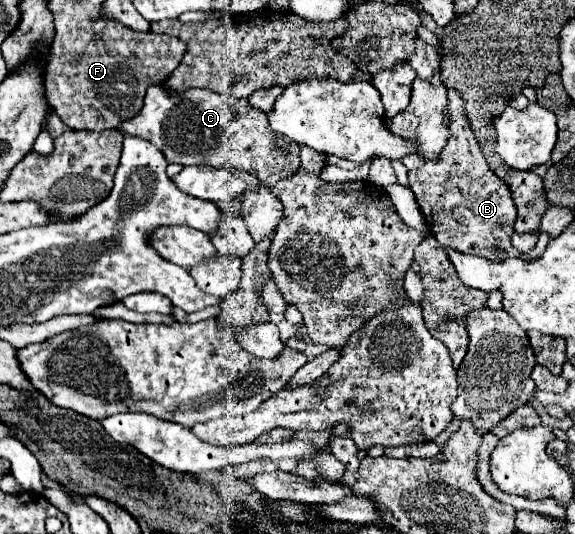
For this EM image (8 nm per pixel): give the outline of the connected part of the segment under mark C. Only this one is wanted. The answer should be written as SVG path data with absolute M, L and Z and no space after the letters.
M165 82L151 84L145 94L145 104L141 112L133 120L125 120L119 130L123 134L139 136L149 142L153 142L167 162L179 162L183 166L191 164L203 164L203 166L215 166L215 168L239 168L255 176L259 182L263 182L267 188L273 188L281 178L293 176L299 166L299 144L293 144L293 140L285 140L285 136L277 136L269 128L269 118L265 112L259 108L253 108L247 100L227 96L227 94L217 94L213 90L205 88L187 88L185 92L179 94L169 94L165 90Z

